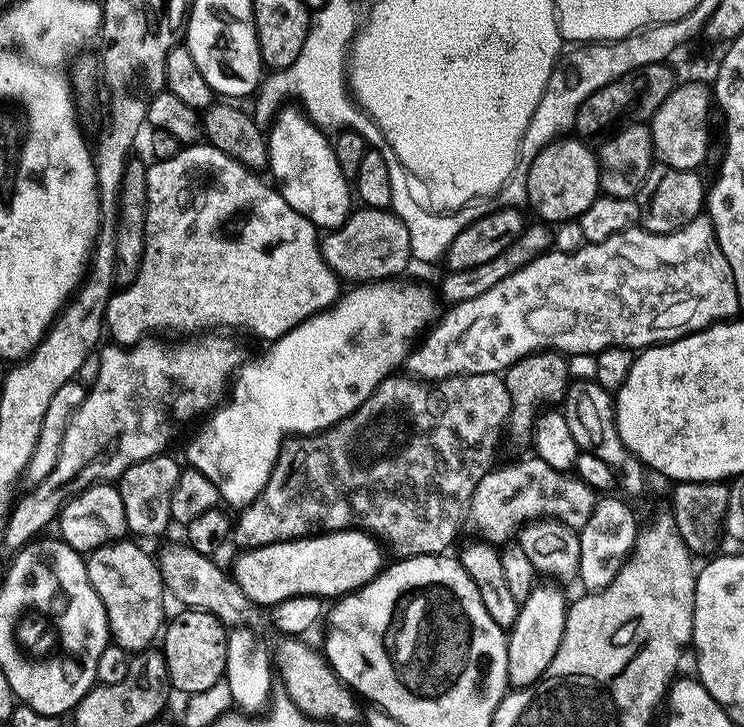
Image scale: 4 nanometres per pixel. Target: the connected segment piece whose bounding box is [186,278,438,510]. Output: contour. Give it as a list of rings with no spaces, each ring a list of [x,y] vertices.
[[[396,278],[377,280],[353,287],[353,292],[345,291],[332,307],[320,312],[317,316],[306,318],[306,322],[294,326],[294,330],[290,330],[285,336],[280,336],[277,340],[271,341],[265,347],[268,349],[261,356],[256,356],[253,360],[251,357],[247,362],[240,365],[231,381],[230,391],[227,393],[226,399],[199,425],[199,427],[201,426],[200,432],[193,434],[192,441],[188,444],[188,461],[186,460],[187,467],[206,474],[206,478],[210,478],[210,482],[214,482],[214,486],[218,486],[218,494],[225,505],[233,504],[236,510],[243,510],[250,502],[254,502],[254,498],[258,498],[258,494],[266,486],[266,482],[276,465],[280,448],[284,445],[286,438],[313,436],[315,432],[324,432],[327,428],[333,428],[339,420],[346,418],[354,410],[358,410],[358,406],[362,406],[362,402],[366,402],[366,398],[370,398],[370,394],[374,394],[377,386],[393,375],[399,369],[396,368],[399,364],[401,367],[407,361],[408,354],[414,347],[414,341],[437,319],[436,300],[438,301],[438,296],[433,289],[432,293],[424,284],[400,283],[404,282]]]

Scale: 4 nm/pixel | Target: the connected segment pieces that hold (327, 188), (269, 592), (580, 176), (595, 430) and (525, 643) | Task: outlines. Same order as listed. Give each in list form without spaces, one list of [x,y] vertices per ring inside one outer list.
[[[283,107],[275,115],[266,132],[268,167],[275,187],[317,229],[340,228],[354,208],[354,192],[349,177],[342,174],[338,158],[334,158],[332,140],[304,114],[299,107]]]
[[[343,528],[337,532],[321,532],[318,536],[283,540],[251,549],[252,576],[239,577],[238,583],[248,599],[265,610],[271,609],[273,604],[295,596],[339,598],[350,592],[357,592],[359,588],[366,586],[375,576],[384,571],[386,567],[384,552],[386,553],[385,545],[371,532],[363,532],[360,528]]]
[[[561,138],[546,145],[534,158],[528,171],[527,207],[533,208],[541,221],[575,221],[601,195],[600,161],[597,153],[584,144],[580,138]]]
[[[573,379],[564,394],[562,411],[566,426],[570,426],[570,434],[574,434],[574,442],[580,445],[581,452],[598,454],[598,458],[602,458],[602,462],[616,473],[619,487],[624,487],[629,497],[642,495],[646,469],[618,434],[613,393],[596,383],[595,379]]]
[[[540,582],[530,590],[530,598],[522,601],[518,610],[518,618],[514,626],[507,633],[508,657],[506,670],[508,682],[513,689],[529,688],[554,662],[554,654],[558,654],[558,646],[562,642],[562,634],[566,630],[568,617],[569,597],[564,597],[564,592],[559,583]]]

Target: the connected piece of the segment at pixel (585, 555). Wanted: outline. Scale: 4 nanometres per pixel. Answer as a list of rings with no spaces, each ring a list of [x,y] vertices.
[[[604,494],[597,499],[594,506],[594,514],[586,521],[586,526],[582,526],[580,533],[580,553],[578,554],[578,570],[576,576],[580,580],[581,589],[589,593],[600,592],[614,578],[618,578],[618,570],[628,560],[628,555],[632,552],[632,547],[636,544],[636,514],[631,506],[627,504],[627,499],[619,500],[616,494]]]

